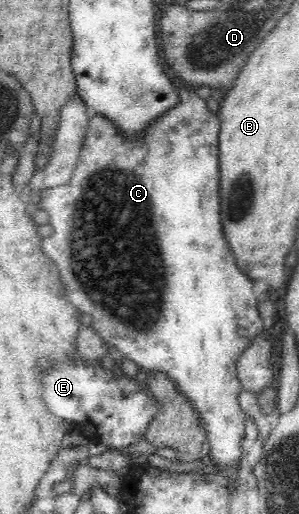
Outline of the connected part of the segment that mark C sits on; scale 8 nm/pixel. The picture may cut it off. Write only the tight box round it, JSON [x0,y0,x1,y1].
[39,88,263,495]

